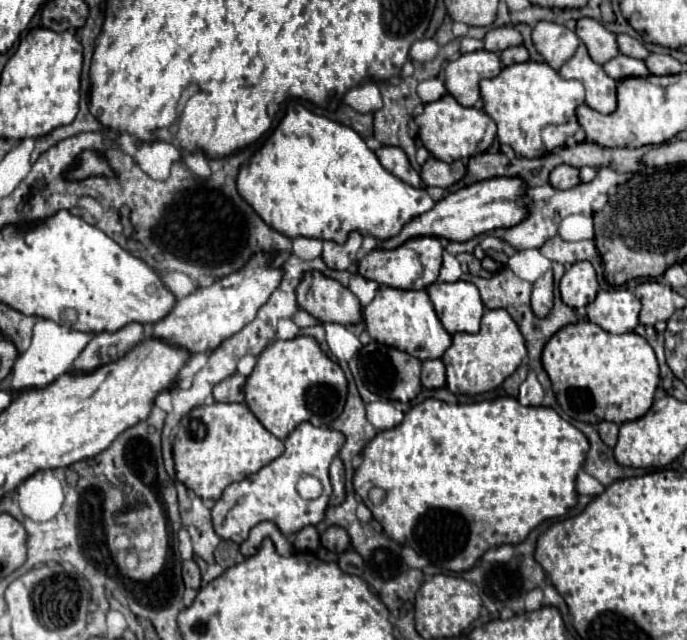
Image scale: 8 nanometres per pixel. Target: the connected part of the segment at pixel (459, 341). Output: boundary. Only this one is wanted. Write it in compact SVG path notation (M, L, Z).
M504 309L486 311L478 333L456 333L452 345L442 355L446 365L446 385L456 395L478 395L496 389L510 377L526 357L526 345L514 319Z

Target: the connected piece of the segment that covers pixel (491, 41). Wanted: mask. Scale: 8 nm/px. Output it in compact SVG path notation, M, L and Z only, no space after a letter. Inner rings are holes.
M508 25L508 27L496 27L492 31L486 33L484 37L484 43L486 43L486 49L492 51L492 53L502 53L504 49L508 47L514 47L514 45L520 45L522 43L522 35L516 27Z

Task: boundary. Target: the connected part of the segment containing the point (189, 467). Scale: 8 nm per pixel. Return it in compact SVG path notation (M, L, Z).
M212 403L188 411L174 441L174 469L178 481L202 499L220 499L222 491L282 455L284 443L262 427L246 403Z

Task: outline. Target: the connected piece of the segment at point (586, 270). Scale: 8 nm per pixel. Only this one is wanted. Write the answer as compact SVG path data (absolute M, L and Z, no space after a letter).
M588 261L574 263L560 281L562 301L572 309L586 307L598 293L596 271Z

